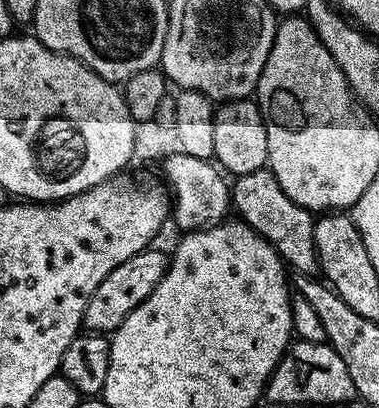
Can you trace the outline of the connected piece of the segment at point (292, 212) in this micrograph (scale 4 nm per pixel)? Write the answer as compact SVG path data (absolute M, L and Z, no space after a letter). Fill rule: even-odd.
M269 169L239 175L233 180L232 207L235 212L238 210L237 218L269 241L283 263L293 270L295 267L298 275L313 276L319 270L314 240L315 216L308 209L296 205L296 201L292 201L292 197L280 189L276 177Z

